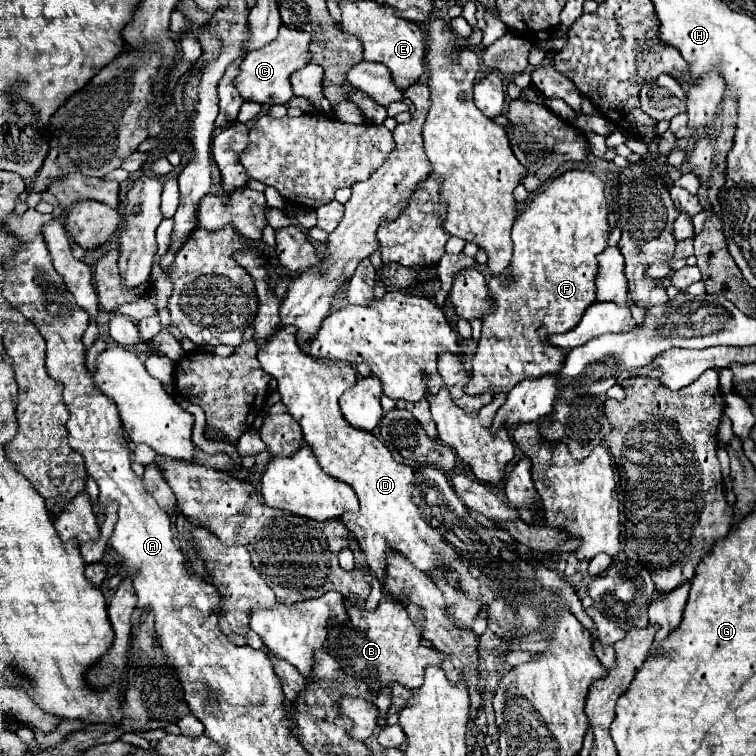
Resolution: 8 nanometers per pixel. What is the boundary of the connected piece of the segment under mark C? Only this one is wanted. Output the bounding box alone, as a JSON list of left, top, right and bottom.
[235,27,311,105]

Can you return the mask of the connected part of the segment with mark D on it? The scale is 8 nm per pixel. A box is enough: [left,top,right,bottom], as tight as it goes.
[233,251,561,639]

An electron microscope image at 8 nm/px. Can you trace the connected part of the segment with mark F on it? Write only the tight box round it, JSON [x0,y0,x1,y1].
[465,171,611,397]

